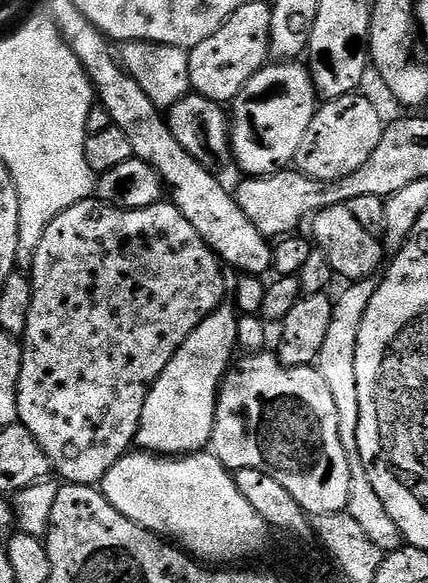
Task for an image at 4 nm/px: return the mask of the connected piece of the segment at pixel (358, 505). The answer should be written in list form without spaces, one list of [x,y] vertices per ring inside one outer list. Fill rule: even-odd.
[[[362,278],[359,282],[346,285],[341,295],[336,295],[331,312],[331,324],[327,327],[327,336],[323,339],[323,348],[319,352],[315,369],[327,380],[327,388],[331,388],[331,396],[335,396],[335,409],[339,412],[339,436],[343,440],[343,452],[347,452],[347,460],[351,464],[351,500],[348,513],[359,522],[360,527],[371,541],[384,552],[398,550],[403,539],[395,520],[383,508],[383,500],[379,500],[375,488],[371,488],[371,480],[363,468],[363,460],[359,456],[357,429],[359,428],[359,384],[355,380],[355,348],[359,344],[359,328],[363,324],[363,316],[367,312],[367,304],[371,304],[371,296],[375,296],[378,279]]]

